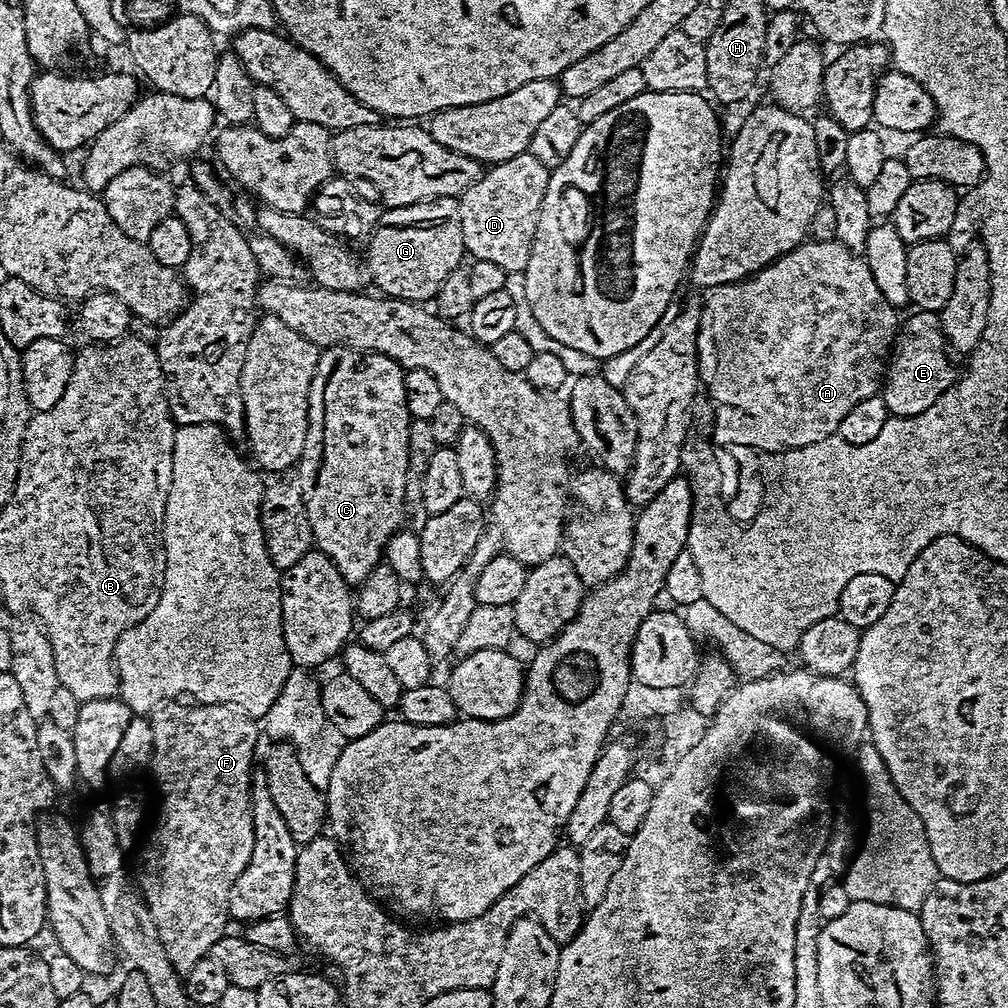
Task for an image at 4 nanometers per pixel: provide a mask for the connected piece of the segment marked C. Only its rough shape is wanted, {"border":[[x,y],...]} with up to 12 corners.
{"border":[[325,348],[298,487],[358,586],[405,523],[405,369]]}

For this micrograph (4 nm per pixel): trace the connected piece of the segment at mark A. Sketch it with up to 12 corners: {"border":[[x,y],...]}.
{"border":[[799,244],[711,289],[725,409],[801,448],[881,391],[902,316]]}

